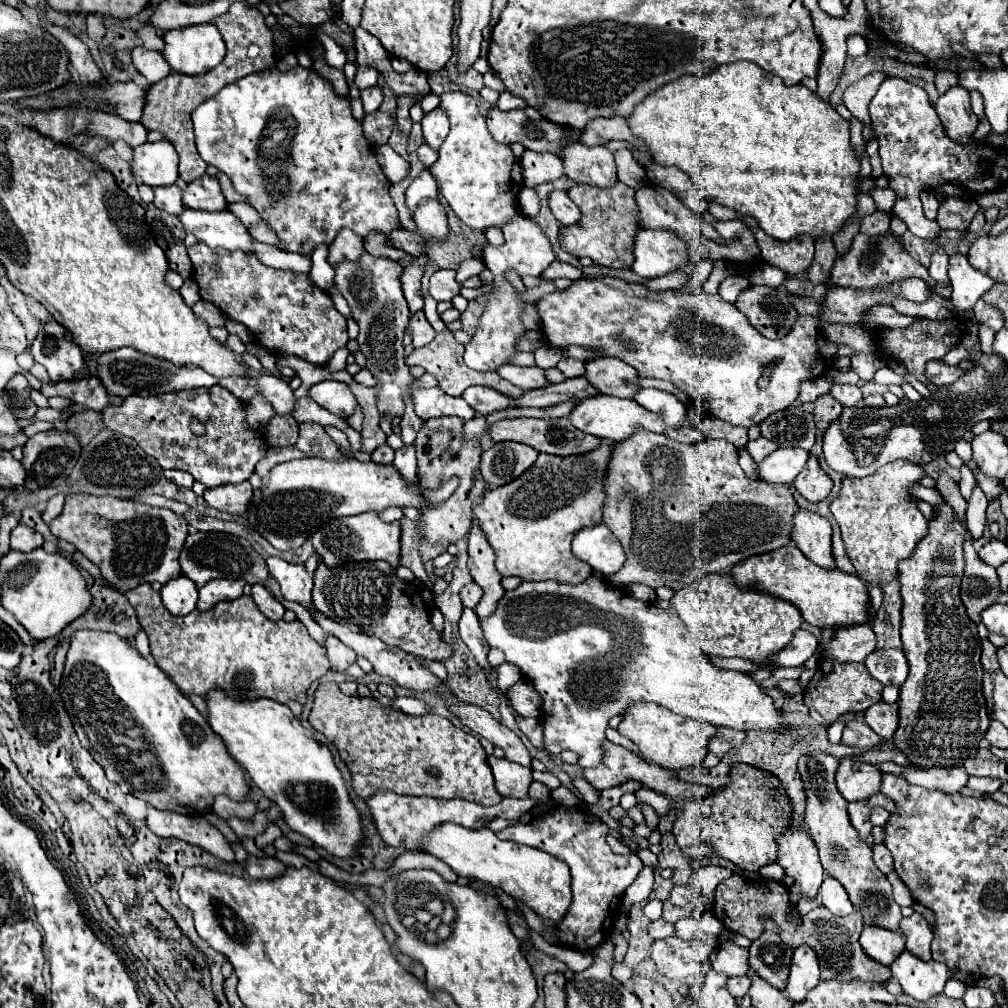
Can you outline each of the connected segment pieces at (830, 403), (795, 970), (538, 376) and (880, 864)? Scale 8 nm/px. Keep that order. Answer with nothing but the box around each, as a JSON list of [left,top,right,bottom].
[[814,394,842,432],[786,946,820,1002],[498,364,550,390],[872,844,894,874]]

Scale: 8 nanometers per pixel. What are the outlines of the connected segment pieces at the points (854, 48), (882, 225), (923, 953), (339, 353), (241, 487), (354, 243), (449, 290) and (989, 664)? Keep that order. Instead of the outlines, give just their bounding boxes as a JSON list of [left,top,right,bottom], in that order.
[[846,34,868,58],[862,212,888,236],[900,912,934,960],[328,348,350,372],[202,482,252,516],[328,230,364,266],[430,272,460,300],[982,638,998,670]]

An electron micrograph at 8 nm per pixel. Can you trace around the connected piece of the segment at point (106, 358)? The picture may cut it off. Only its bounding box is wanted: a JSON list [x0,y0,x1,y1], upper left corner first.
[98,348,218,396]

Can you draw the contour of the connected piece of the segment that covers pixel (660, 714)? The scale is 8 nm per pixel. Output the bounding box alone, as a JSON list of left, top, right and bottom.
[618,702,716,772]

